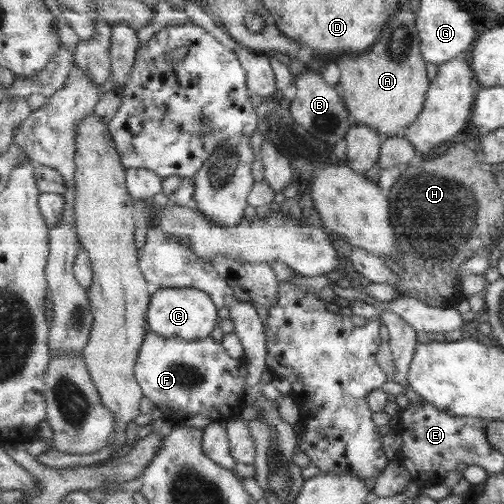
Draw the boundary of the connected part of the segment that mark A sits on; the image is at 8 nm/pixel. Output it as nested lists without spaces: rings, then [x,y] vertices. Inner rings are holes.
[[[399,12],[385,27],[379,44],[359,55],[339,59],[339,87],[355,124],[377,129],[383,138],[405,137],[407,127],[423,112],[430,91],[432,80],[429,80],[427,61],[423,57],[416,18],[416,12]]]

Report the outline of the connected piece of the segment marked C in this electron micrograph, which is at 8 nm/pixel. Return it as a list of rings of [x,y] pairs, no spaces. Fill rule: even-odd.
[[[158,288],[153,291],[146,321],[149,330],[161,336],[198,340],[209,338],[217,328],[219,308],[211,296],[199,288]]]

